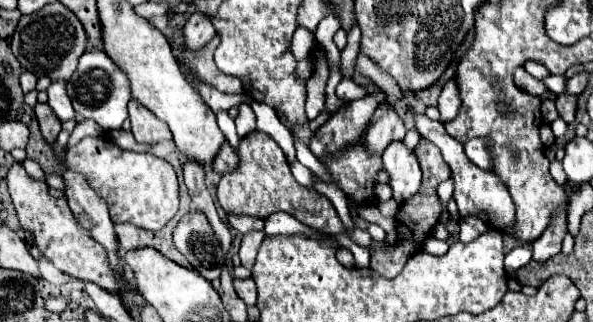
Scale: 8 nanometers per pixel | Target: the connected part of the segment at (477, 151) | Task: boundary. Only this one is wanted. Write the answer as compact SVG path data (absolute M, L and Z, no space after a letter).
M469 140L465 144L465 156L483 170L491 168L491 156L487 152L487 140Z

